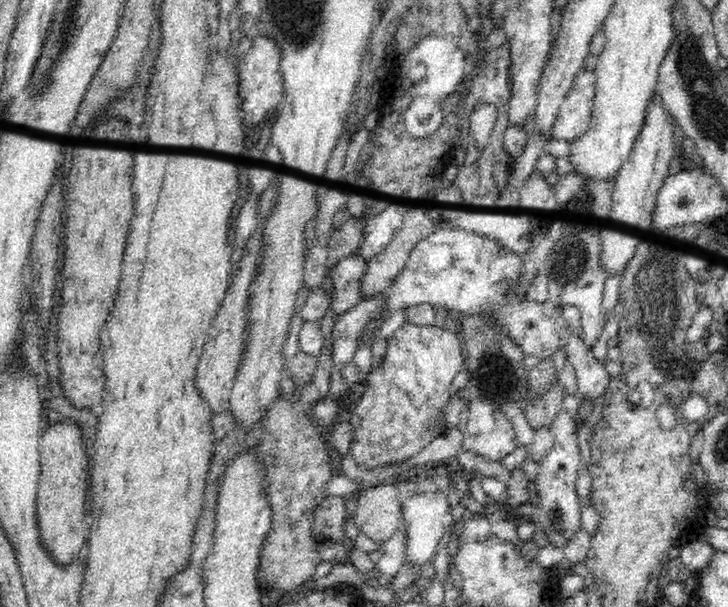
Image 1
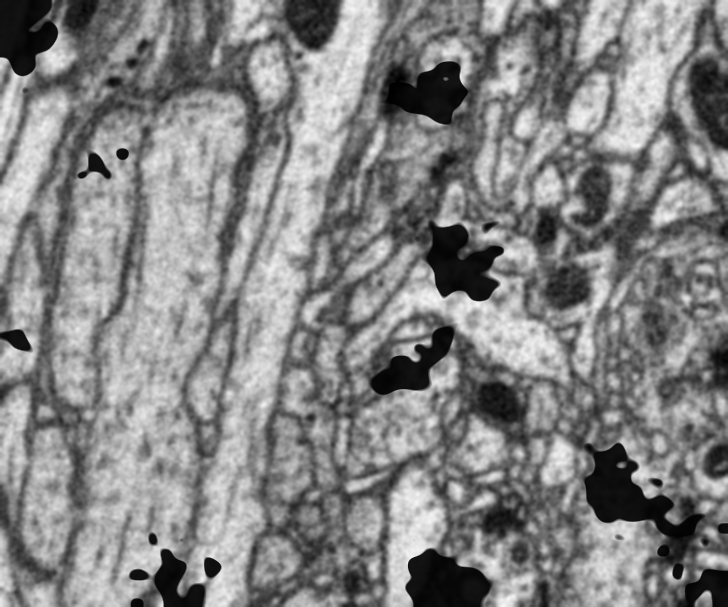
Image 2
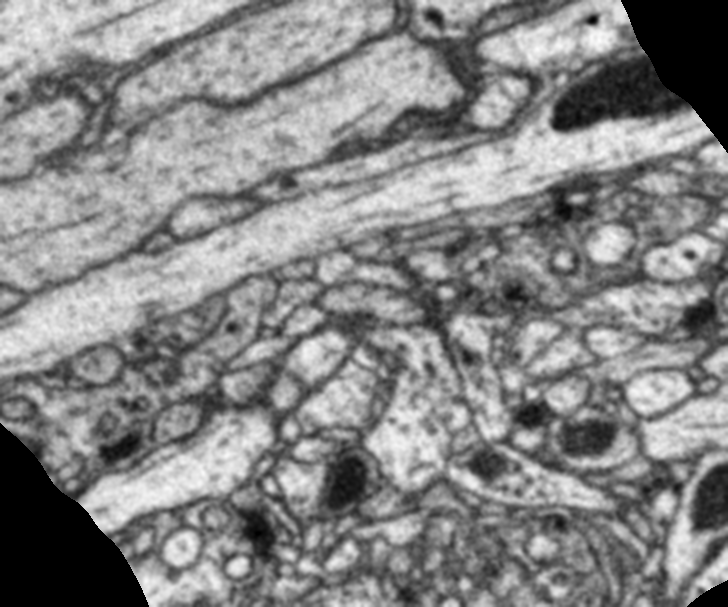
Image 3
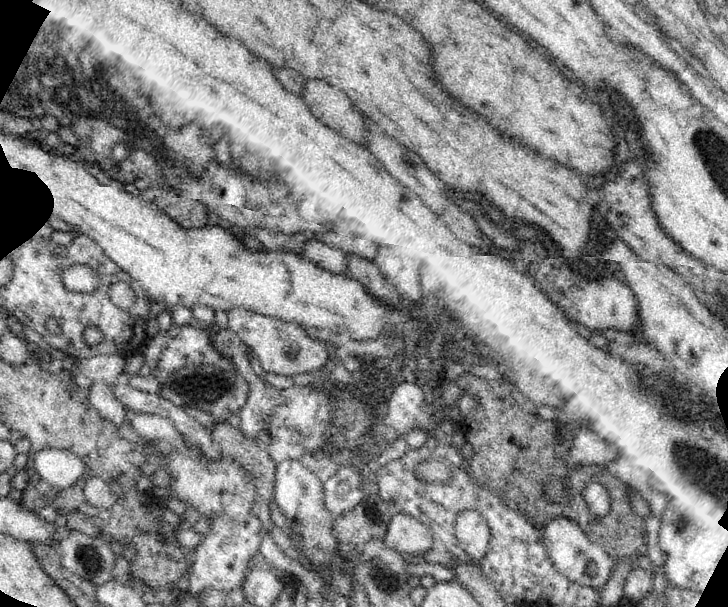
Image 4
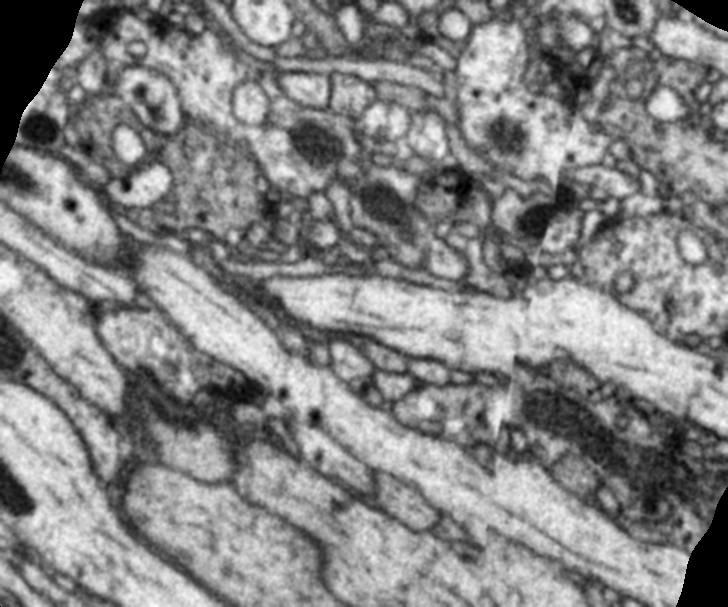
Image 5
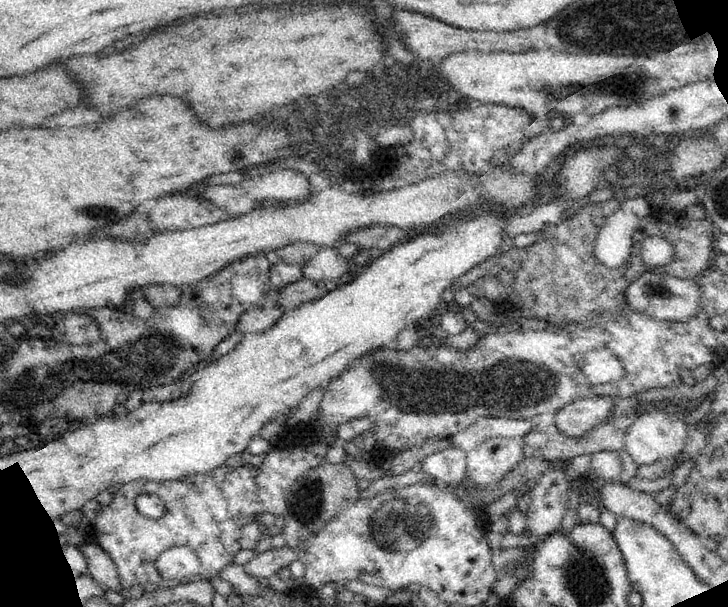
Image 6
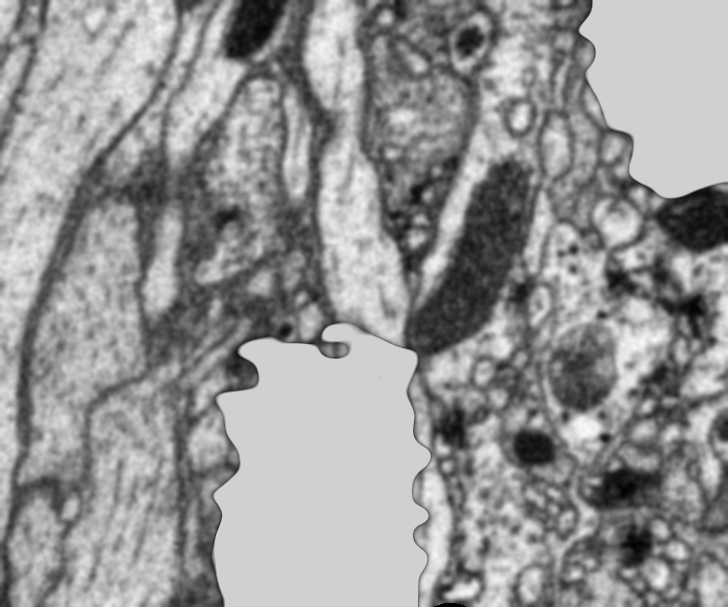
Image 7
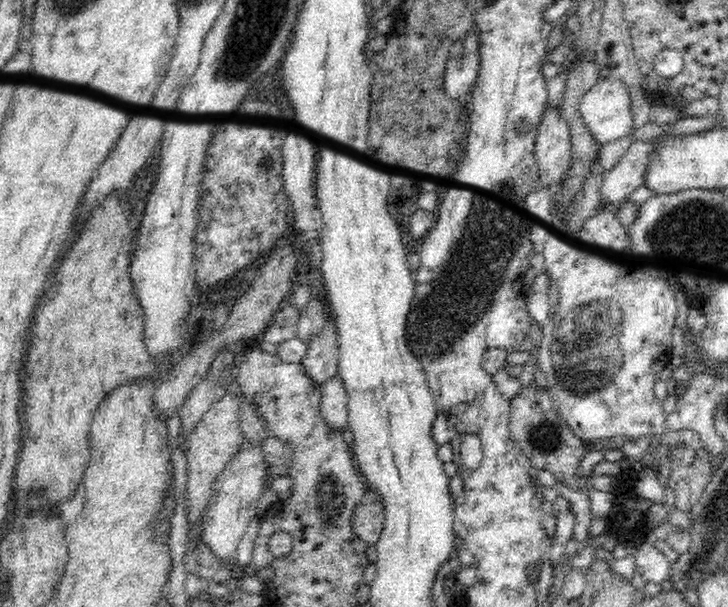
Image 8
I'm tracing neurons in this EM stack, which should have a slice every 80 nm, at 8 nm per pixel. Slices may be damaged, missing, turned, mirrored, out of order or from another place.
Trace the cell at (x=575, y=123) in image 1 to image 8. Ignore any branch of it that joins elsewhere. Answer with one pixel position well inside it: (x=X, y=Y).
(x=607, y=108)

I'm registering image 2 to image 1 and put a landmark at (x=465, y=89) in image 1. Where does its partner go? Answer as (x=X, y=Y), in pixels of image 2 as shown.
(x=477, y=85)

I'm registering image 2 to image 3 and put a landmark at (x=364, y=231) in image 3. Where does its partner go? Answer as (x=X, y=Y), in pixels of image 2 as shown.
(x=302, y=265)

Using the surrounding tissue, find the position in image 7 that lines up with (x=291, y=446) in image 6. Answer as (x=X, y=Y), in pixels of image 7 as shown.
(x=467, y=436)

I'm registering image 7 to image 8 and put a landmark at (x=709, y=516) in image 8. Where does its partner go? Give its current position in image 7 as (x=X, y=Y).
(x=707, y=525)

